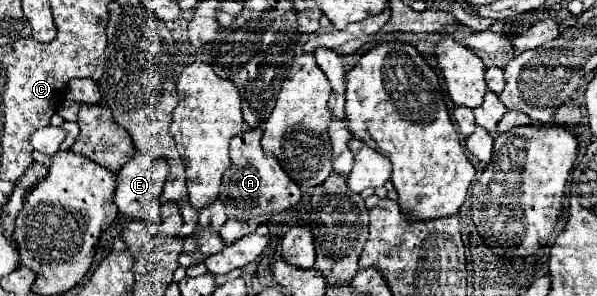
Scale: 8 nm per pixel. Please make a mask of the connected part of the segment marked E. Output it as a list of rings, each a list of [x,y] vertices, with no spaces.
[[[135,151],[133,157],[117,171],[117,187],[115,187],[115,197],[113,197],[115,205],[119,207],[121,213],[129,217],[159,223],[159,207],[161,207],[159,197],[161,197],[167,175],[169,175],[169,163],[163,157],[149,159],[141,151]]]

